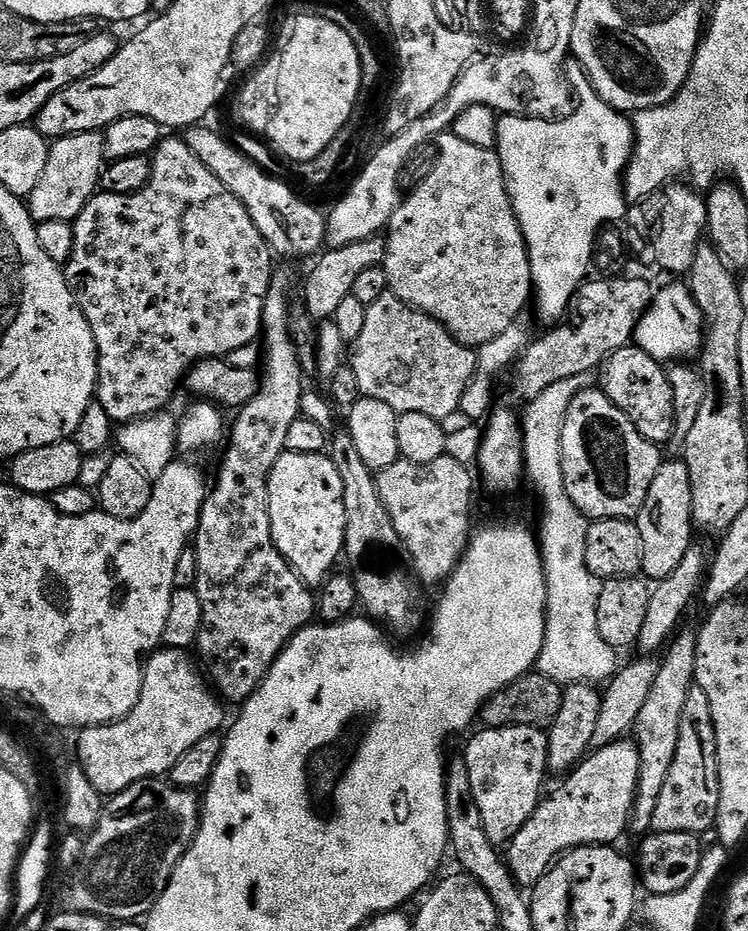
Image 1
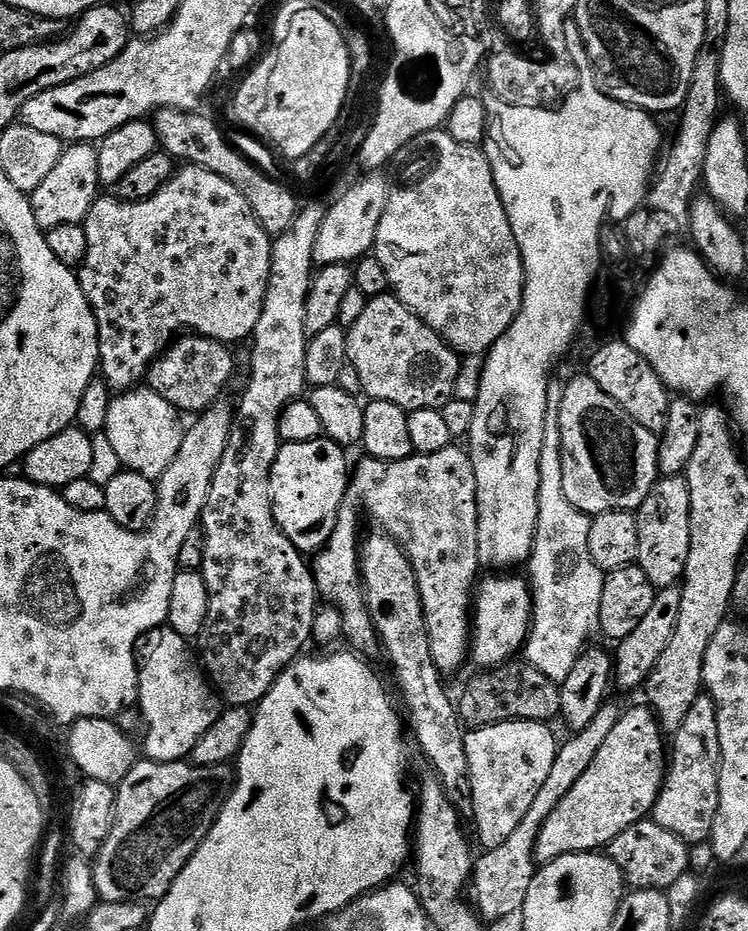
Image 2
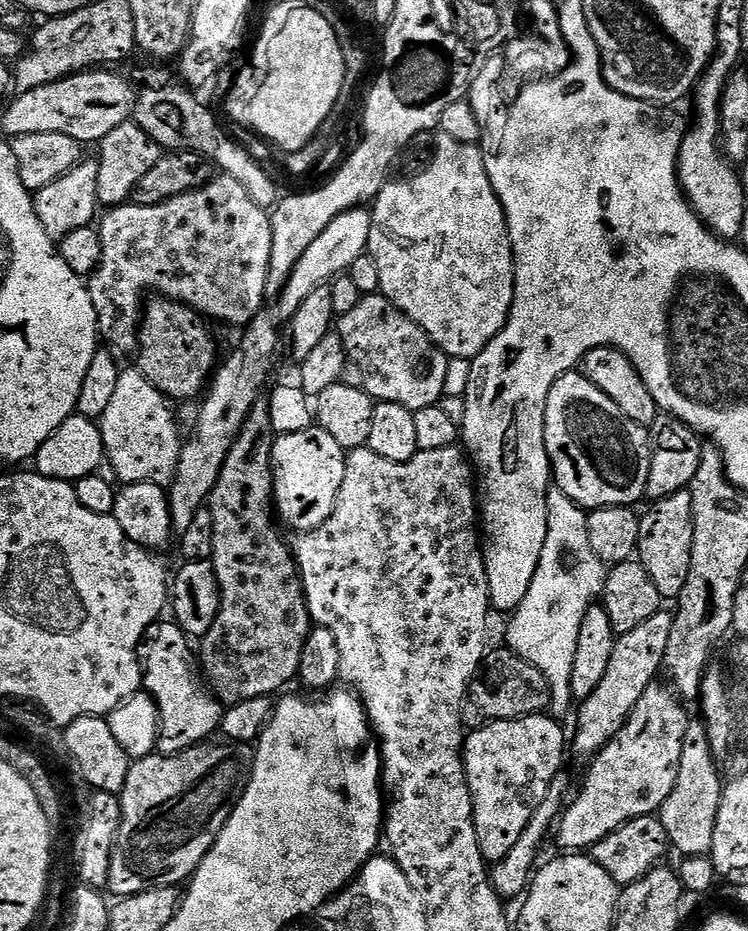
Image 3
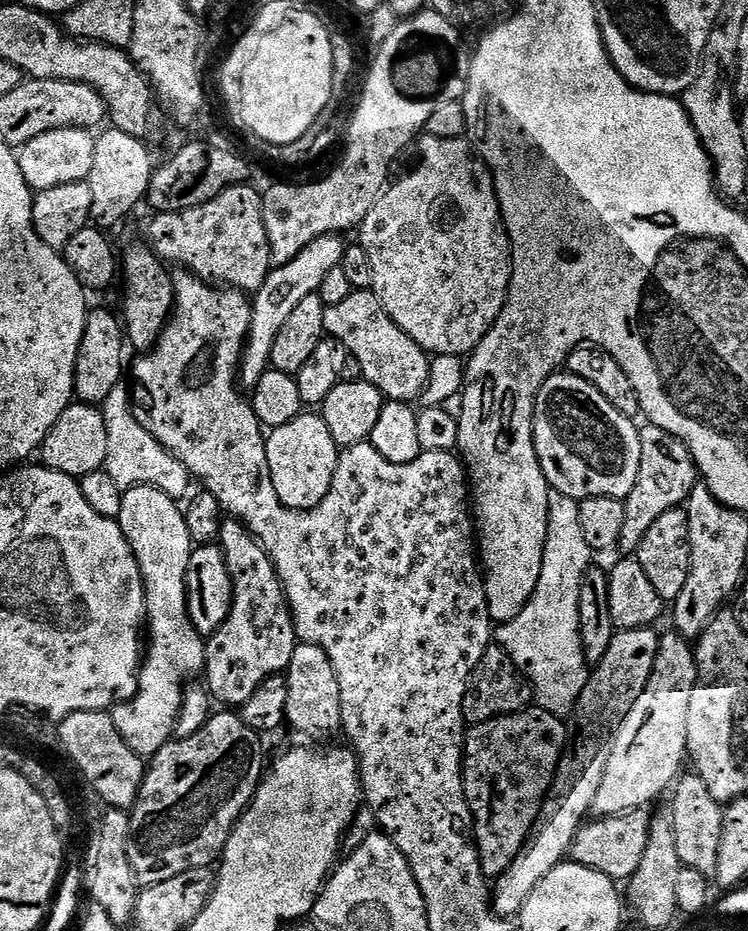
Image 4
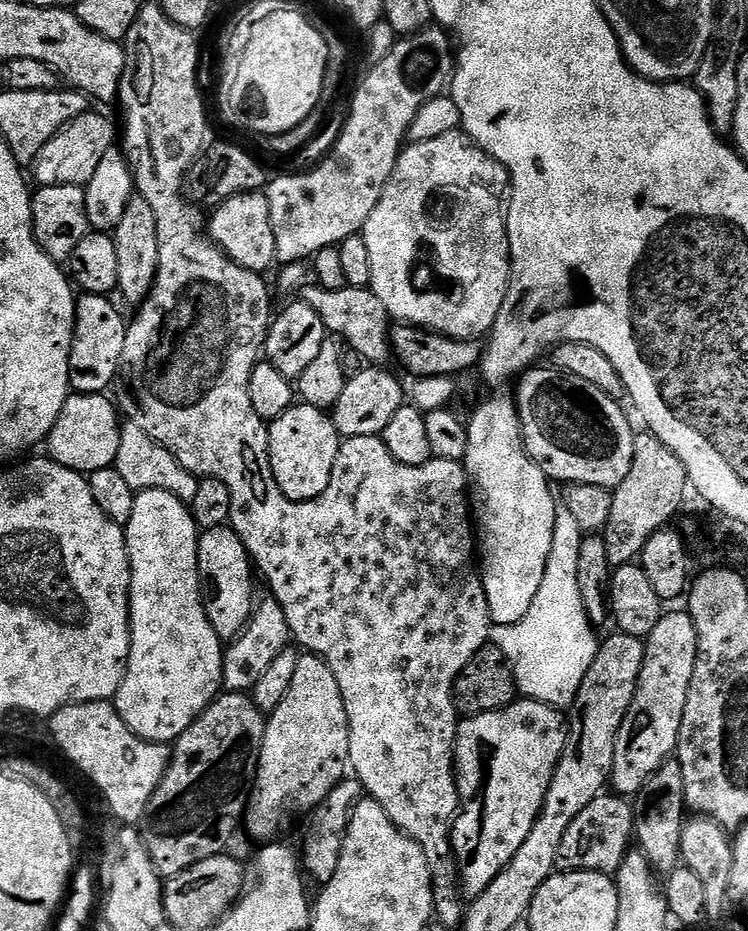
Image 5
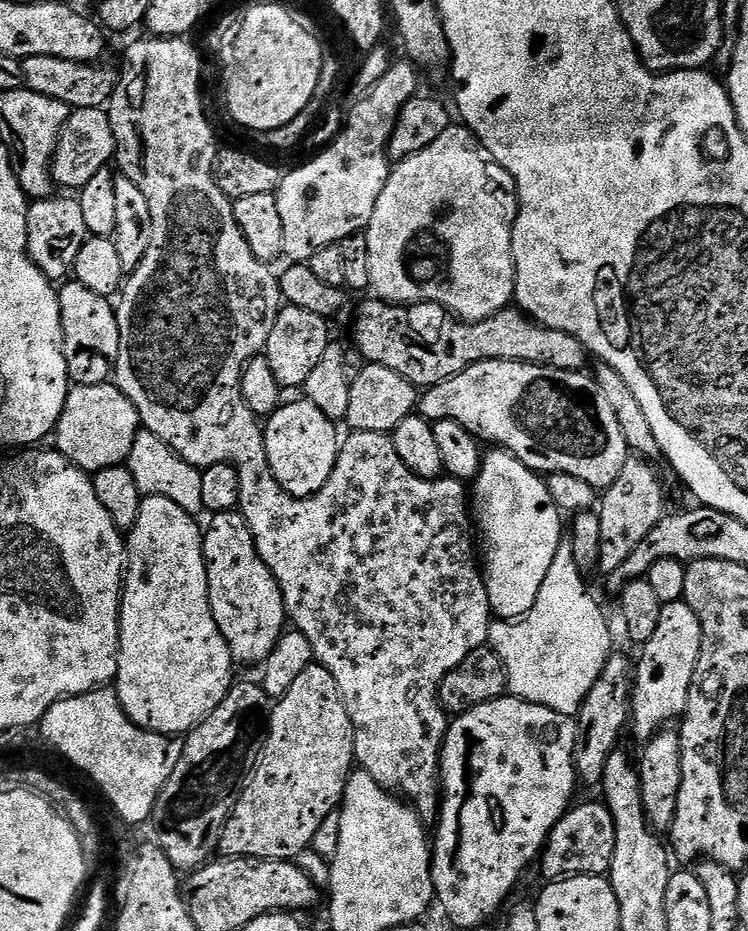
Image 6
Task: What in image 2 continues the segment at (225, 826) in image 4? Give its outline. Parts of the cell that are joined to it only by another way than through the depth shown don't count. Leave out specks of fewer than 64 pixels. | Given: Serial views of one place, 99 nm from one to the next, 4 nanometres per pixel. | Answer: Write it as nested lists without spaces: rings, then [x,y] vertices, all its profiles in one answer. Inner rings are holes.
[[[147,758],[137,759],[130,774],[126,774],[126,778],[122,778],[122,782],[116,788],[112,829],[92,864],[97,897],[119,904],[130,902],[147,905],[148,900],[159,902],[168,893],[178,874],[182,874],[198,846],[202,846],[202,842],[210,834],[222,806],[228,801],[233,783],[234,772],[227,764],[204,767],[184,760],[163,764]]]

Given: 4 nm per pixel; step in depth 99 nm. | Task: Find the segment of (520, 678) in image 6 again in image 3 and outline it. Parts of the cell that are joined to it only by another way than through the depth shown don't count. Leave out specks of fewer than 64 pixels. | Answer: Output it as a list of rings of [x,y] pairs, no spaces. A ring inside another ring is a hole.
[[[549,487],[546,546],[542,546],[542,558],[538,562],[534,582],[530,582],[530,590],[526,590],[526,598],[522,598],[516,611],[511,613],[509,620],[512,621],[508,624],[506,644],[526,662],[542,670],[552,691],[550,712],[553,717],[564,718],[568,707],[573,707],[570,678],[574,674],[574,650],[578,650],[578,626],[582,626],[582,618],[590,607],[590,602],[599,601],[603,597],[604,580],[607,576],[608,568],[598,558],[598,554],[594,554],[594,546],[590,546],[588,512],[574,503],[561,488]]]

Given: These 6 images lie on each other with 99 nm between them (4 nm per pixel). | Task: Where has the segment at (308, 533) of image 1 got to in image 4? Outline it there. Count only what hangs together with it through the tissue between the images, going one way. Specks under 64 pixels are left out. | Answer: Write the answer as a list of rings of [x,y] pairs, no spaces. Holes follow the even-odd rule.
[[[301,414],[286,422],[286,426],[271,429],[266,436],[266,454],[274,490],[280,501],[288,508],[317,508],[334,482],[341,451],[340,445],[334,442],[330,434],[330,426],[326,426],[320,414]]]

